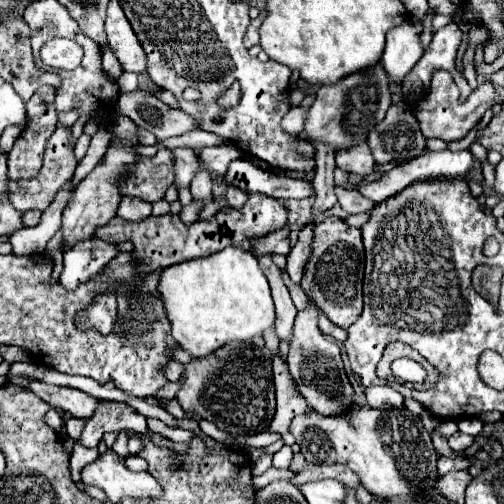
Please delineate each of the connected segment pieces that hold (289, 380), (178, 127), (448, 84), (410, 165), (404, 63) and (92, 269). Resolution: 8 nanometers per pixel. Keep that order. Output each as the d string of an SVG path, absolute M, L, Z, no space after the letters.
M280 354L274 356L272 360L272 368L274 368L274 388L276 388L276 416L270 424L270 432L282 432L288 430L290 420L298 414L304 414L304 410L308 408L306 400L294 390L294 378L288 374L286 364L280 360Z
M142 90L120 94L118 114L124 114L138 126L150 130L158 138L158 142L172 136L182 136L192 130L200 130L200 124L192 116L182 110L170 108L156 96Z
M440 70L440 72L436 72L436 76L432 76L432 88L426 98L416 104L416 112L414 112L426 138L442 138L446 142L462 140L480 122L484 112L496 104L494 98L498 94L496 94L492 82L484 82L472 90L470 102L458 102L458 96L460 96L459 89L448 72Z
M428 150L426 154L422 154L422 156L418 156L418 158L410 160L410 162L406 162L406 164L402 164L402 166L392 168L392 170L386 172L380 180L376 180L376 182L364 186L360 192L362 192L366 198L370 198L370 200L374 200L374 202L378 204L378 202L386 200L388 196L392 196L392 194L404 190L406 186L410 186L410 184L414 184L414 182L422 182L422 180L456 180L456 178L462 178L464 174L470 172L472 162L474 162L474 160L472 160L470 150L458 150L458 152L452 152L452 150L430 152L430 150Z
M406 22L388 32L384 56L380 62L390 80L402 82L410 74L414 64L420 60L422 56L420 32L422 32L420 22Z
M96 236L68 248L64 252L64 270L60 274L62 288L78 288L102 272L108 262L118 254L118 246L104 242Z

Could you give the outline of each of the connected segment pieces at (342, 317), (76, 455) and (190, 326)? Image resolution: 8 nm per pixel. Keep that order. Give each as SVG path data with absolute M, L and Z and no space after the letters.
M338 216L314 224L312 256L304 268L302 290L340 328L356 322L363 309L364 246L362 232Z
M75 444L73 447L73 453L70 457L70 468L72 480L75 483L81 480L81 471L89 463L98 458L98 448L87 449L81 444Z
M238 246L164 268L158 288L172 324L172 336L192 358L204 358L224 344L248 342L276 322L268 280L258 260Z

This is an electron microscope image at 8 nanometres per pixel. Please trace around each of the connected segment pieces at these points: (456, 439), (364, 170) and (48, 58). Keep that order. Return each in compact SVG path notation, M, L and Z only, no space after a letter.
M456 432L456 434L452 434L450 438L448 438L448 444L450 444L450 448L452 450L456 450L456 452L462 452L462 450L466 450L468 446L472 446L474 444L474 436L468 436L468 434L462 434L462 432Z
M358 144L352 146L348 150L340 150L336 152L336 168L348 172L348 174L360 174L360 176L368 176L374 172L376 168L376 160L370 154L368 144Z
M56 38L44 44L44 48L40 50L40 58L48 68L72 70L82 60L82 48L74 40Z

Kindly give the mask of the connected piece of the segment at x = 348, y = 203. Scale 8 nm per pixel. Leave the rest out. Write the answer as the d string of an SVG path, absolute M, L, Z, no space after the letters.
M335 186L335 193L342 209L349 215L365 212L376 204L364 198L358 190L345 190Z

